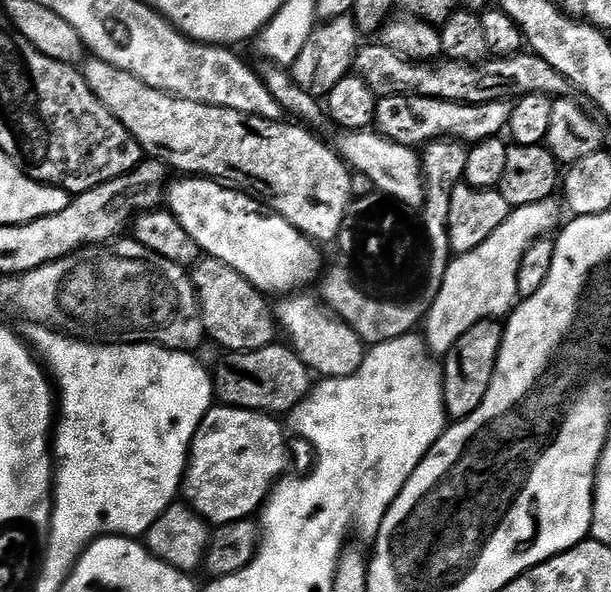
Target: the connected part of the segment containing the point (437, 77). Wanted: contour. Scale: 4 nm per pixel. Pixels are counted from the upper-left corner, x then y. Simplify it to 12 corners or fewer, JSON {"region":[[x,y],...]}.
{"region":[[365,43],[354,72],[380,98],[448,103],[564,98],[535,54],[417,64]]}

